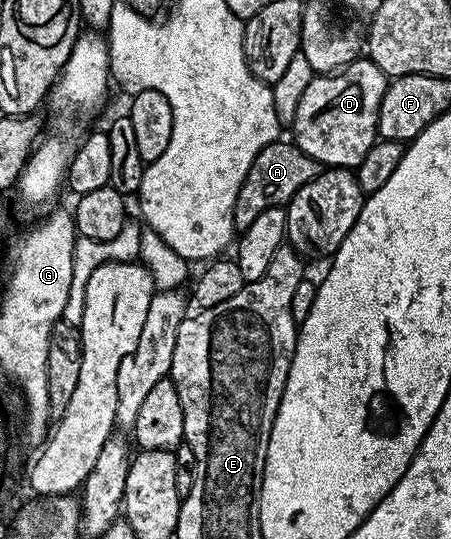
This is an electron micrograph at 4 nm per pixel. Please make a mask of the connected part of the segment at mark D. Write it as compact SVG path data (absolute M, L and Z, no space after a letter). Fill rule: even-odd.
M365 56L328 76L315 76L300 97L291 125L292 141L322 167L356 168L379 141L379 104L386 85L385 74Z

